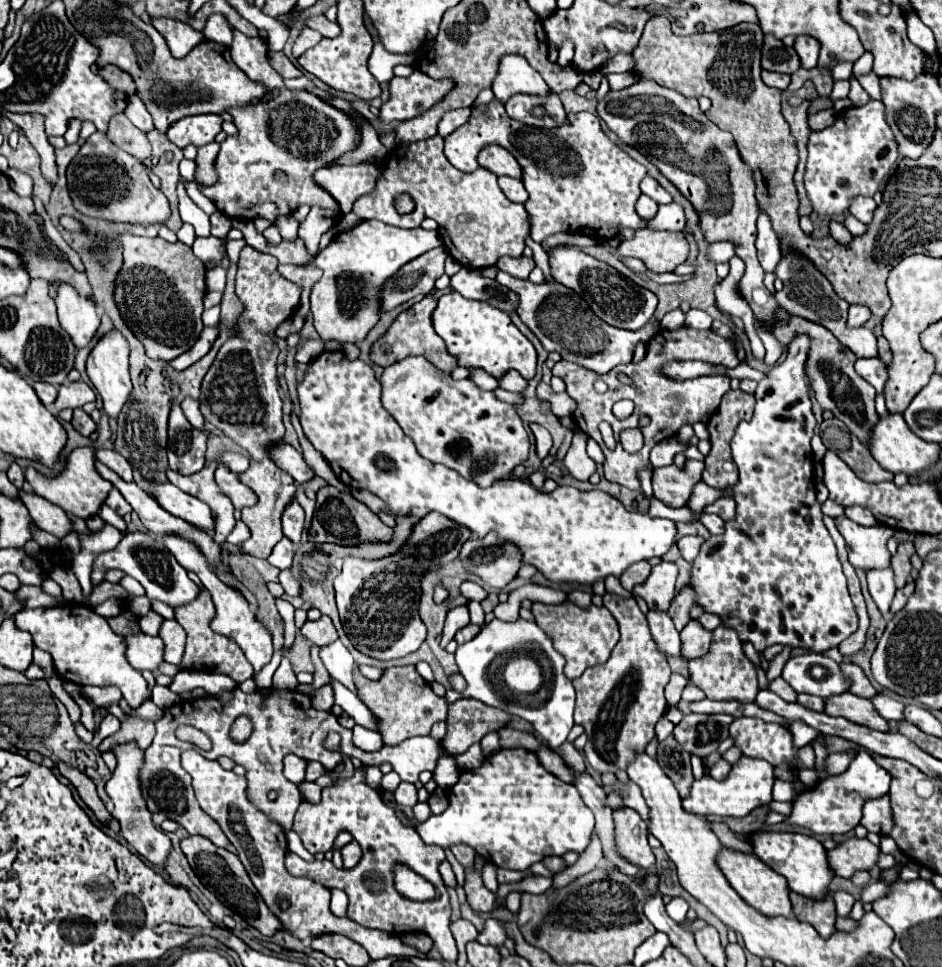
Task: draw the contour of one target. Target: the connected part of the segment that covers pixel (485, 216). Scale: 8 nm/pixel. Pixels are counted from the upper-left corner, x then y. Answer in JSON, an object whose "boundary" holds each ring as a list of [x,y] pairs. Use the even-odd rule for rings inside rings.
{"boundary":[[[437,134],[423,142],[399,144],[385,158],[383,172],[375,188],[357,198],[353,212],[363,220],[381,220],[399,228],[415,228],[417,218],[433,218],[439,224],[439,234],[445,236],[445,248],[465,268],[493,266],[501,256],[521,256],[525,236],[529,236],[529,220],[523,204],[515,204],[503,196],[497,186],[497,176],[485,168],[461,172],[451,166],[443,154],[443,138]],[[409,192],[415,200],[411,214],[399,214],[393,206],[397,194]]]}

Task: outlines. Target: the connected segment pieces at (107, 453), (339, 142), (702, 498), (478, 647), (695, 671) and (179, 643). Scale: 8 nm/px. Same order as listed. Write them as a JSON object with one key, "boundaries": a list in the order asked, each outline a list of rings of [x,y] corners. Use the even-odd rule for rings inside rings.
{"boundaries":[[[[98,449],[96,450],[96,458],[117,473],[126,482],[132,481],[133,470],[129,461],[115,450]]],[[[233,30],[233,60],[235,64],[249,76],[253,82],[261,82],[265,86],[265,92],[277,90],[279,94],[269,98],[267,102],[253,102],[243,108],[229,108],[227,112],[233,118],[233,124],[237,126],[237,136],[229,136],[221,144],[221,152],[217,158],[217,174],[219,182],[215,186],[199,186],[199,190],[209,198],[215,200],[219,210],[231,218],[257,218],[263,216],[269,222],[275,220],[277,214],[291,214],[297,206],[309,204],[309,206],[335,206],[339,210],[339,204],[319,186],[313,182],[313,172],[317,168],[327,166],[327,162],[333,162],[339,154],[355,148],[359,142],[359,122],[347,118],[345,114],[339,114],[333,106],[327,106],[321,98],[315,94],[309,94],[305,90],[287,90],[283,84],[283,78],[273,70],[267,58],[267,42],[261,38],[249,38],[241,34],[239,30]],[[275,172],[283,172],[287,176],[285,182],[275,178]]],[[[699,482],[693,488],[687,506],[689,506],[689,510],[693,514],[699,514],[699,512],[703,512],[705,506],[709,506],[711,502],[715,502],[715,498],[719,498],[719,494],[731,494],[731,488],[727,488],[727,490],[711,490],[711,486],[707,486],[705,482]]],[[[495,618],[485,624],[473,640],[461,644],[455,650],[455,662],[459,674],[467,682],[461,698],[479,700],[487,706],[505,710],[507,714],[531,722],[551,748],[559,748],[567,740],[567,734],[575,724],[575,690],[571,680],[563,674],[565,658],[553,648],[553,640],[535,622],[527,622],[523,618],[517,622],[503,622]],[[499,656],[505,658],[505,662],[501,666],[491,666]]],[[[719,626],[713,632],[713,642],[709,652],[703,658],[689,662],[691,682],[699,686],[707,698],[711,700],[741,700],[741,702],[755,702],[755,696],[759,692],[757,686],[757,670],[743,654],[743,648],[739,644],[739,636],[735,630],[727,630],[725,626]]],[[[165,620],[159,628],[159,636],[165,642],[163,660],[175,666],[181,666],[181,658],[185,652],[185,630],[175,620]]]]}

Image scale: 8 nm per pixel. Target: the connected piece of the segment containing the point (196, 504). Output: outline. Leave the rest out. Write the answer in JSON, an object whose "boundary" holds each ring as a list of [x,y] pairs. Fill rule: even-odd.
{"boundary":[[[165,482],[165,484],[153,484],[149,490],[149,496],[157,500],[157,504],[167,510],[169,514],[193,524],[193,526],[203,526],[203,528],[213,528],[213,518],[211,518],[211,508],[197,500],[195,496],[189,496],[181,492],[177,486]]]}

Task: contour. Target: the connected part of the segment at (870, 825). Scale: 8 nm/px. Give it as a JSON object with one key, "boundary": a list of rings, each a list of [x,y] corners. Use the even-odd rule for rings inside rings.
{"boundary":[[[889,796],[867,802],[865,808],[863,808],[861,824],[869,832],[887,836],[891,832],[891,826],[893,826],[893,814],[891,814],[891,806],[889,806]]]}

